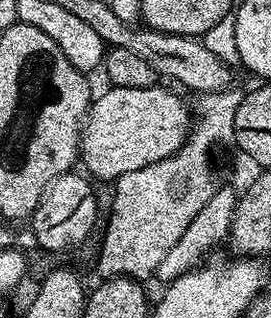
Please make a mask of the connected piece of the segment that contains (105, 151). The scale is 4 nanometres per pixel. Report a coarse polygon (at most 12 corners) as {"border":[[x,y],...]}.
{"border":[[162,85],[110,86],[79,159],[115,181],[177,153],[191,107]]}

